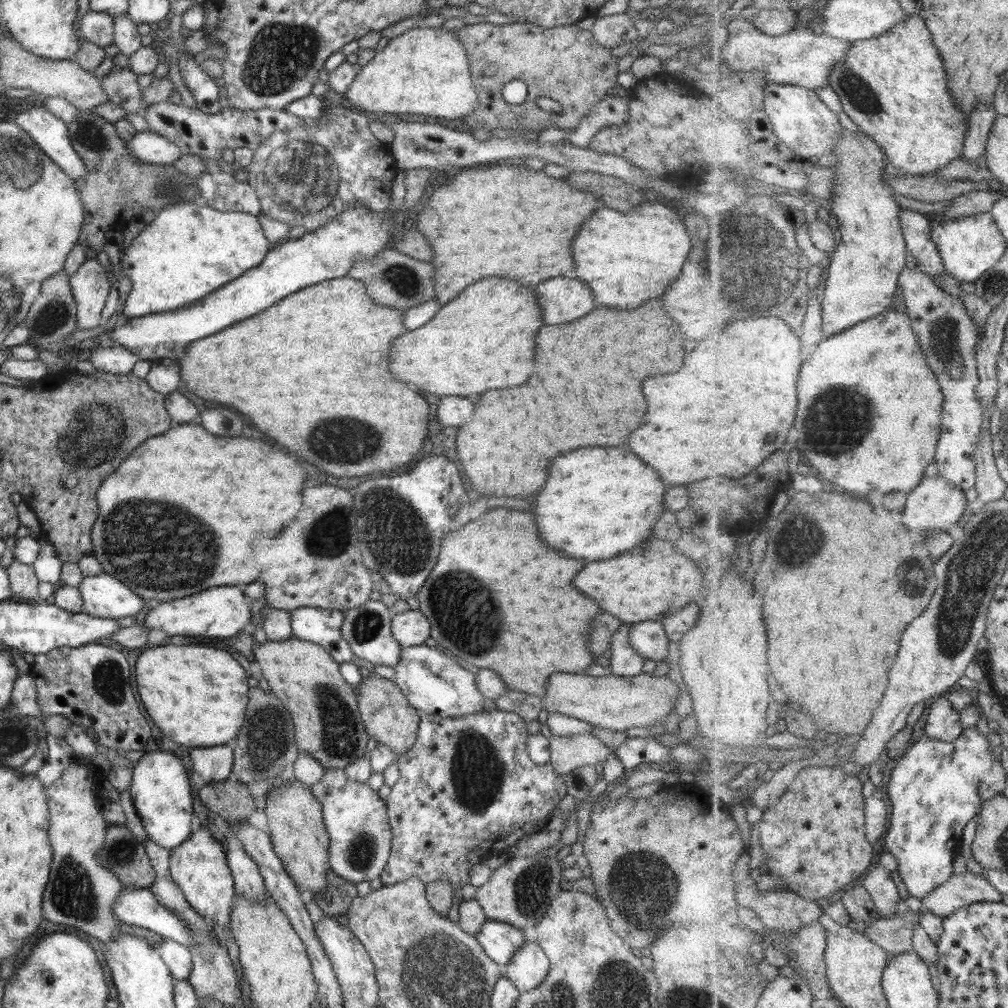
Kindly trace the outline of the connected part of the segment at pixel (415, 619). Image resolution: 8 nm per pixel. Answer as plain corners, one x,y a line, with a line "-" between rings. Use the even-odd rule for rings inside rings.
419,609
393,614
390,631
401,649
424,644
425,639
430,636
429,621
421,616

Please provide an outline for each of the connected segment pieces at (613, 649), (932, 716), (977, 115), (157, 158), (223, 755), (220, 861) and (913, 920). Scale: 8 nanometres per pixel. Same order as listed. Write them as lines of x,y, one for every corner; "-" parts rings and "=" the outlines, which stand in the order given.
623,624
611,638
609,668
613,675
633,677
642,673
643,659
631,648
627,628
=
945,695
932,705
926,723
927,735
947,743
955,742
965,730
961,725
961,712
955,710
=
980,102
970,115
969,130
966,134
962,158
979,160
986,154
989,133
994,127
995,119
999,116
993,104
=
149,130
136,132
126,147
137,160
147,164
172,164
181,156
174,144
=
209,746
209,748
193,748
189,752
192,769
201,776
201,784
213,785
231,777
232,746
=
201,827
191,833
179,846
175,846
173,850
170,850
168,867
173,882
181,889
187,904
199,916
205,918
208,923
217,926
227,926
230,919
233,897
237,895
237,892
234,889
233,877
225,860
225,851
223,851
221,844
211,837
209,831
=
909,911
903,915
879,918
872,921
865,929
866,935
877,944
893,954
906,953
914,948
912,938
914,926
920,924
922,911

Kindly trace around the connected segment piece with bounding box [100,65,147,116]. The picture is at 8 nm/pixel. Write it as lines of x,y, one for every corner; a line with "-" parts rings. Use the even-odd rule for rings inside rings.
113,65
110,71
100,78
100,87
113,104
120,106
126,113
141,116
147,106
142,105
135,78
136,74
129,68

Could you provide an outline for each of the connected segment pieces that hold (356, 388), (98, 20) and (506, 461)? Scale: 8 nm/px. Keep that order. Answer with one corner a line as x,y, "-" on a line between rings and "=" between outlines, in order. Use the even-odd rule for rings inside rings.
346,275
322,280
317,284
306,287
285,296
279,302
272,304
269,308
251,318
233,323
231,328
224,328
221,332
213,334
213,336
191,341
179,357
180,390
197,394
199,398
205,398
205,400
215,400
215,402
221,402
225,406
235,408
237,412
247,416
257,430
265,432
277,444
289,448
299,458
307,460
309,464
313,464
315,468
319,468
321,472
327,472
331,476
337,476
337,478
339,476
363,476
363,474
369,474
369,472
375,472
375,470
385,472
385,470
401,468
421,448
421,440
427,434
427,418
429,418
427,402
421,396
417,396
415,392
411,392
405,384
391,380
389,370
387,370
387,364
389,364
389,340
393,340
393,336
399,336
399,334
407,331
402,325
403,311
374,303
367,297
364,284
=
87,11
78,18
76,24
80,24
77,33
85,41
100,47
112,43
112,16
104,12
=
647,300
635,310
625,312
597,308
569,324
541,326
535,334
533,362
533,374
525,384
517,386
515,396
501,396
497,390
481,394
479,402
473,406
473,418
459,428
457,456
463,476
469,480
473,490
483,490
485,496
501,498
505,496
507,486
507,498
527,498
531,496
529,492
537,492
537,488
545,484
545,470
551,458
559,452
583,446
617,446
625,442
627,434
641,424
645,414
641,380
645,376
677,372
677,368
681,368
683,336
679,324
661,308
661,300
-
461,432
471,434
471,444
463,444
459,440

